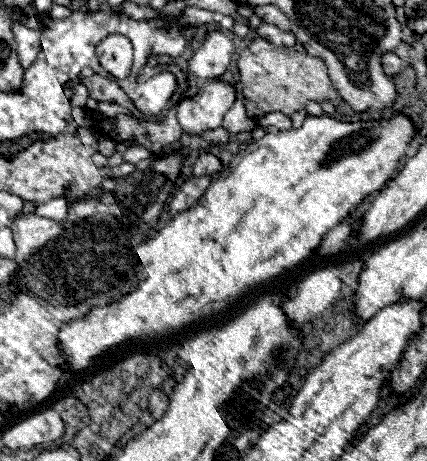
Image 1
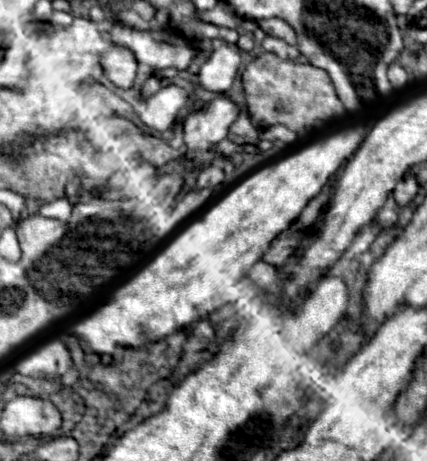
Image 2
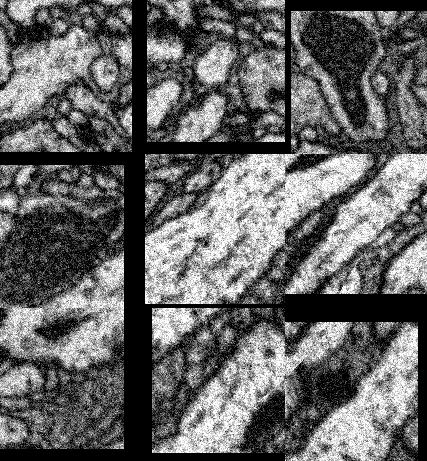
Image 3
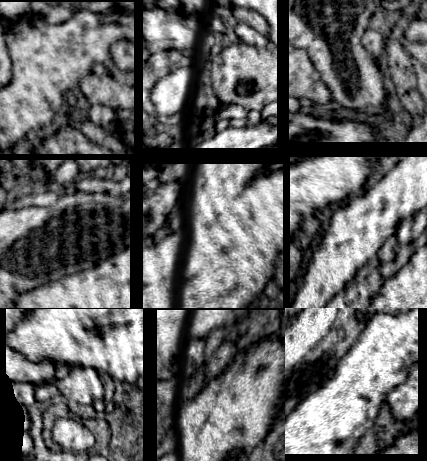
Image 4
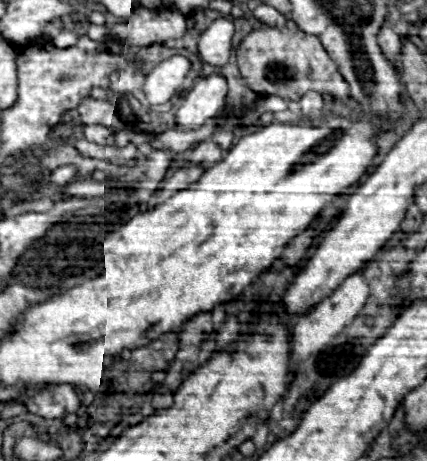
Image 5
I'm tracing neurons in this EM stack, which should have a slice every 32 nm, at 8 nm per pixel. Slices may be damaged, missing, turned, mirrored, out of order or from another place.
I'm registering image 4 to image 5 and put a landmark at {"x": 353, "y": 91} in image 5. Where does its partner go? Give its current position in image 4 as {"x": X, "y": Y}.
{"x": 337, "y": 97}

